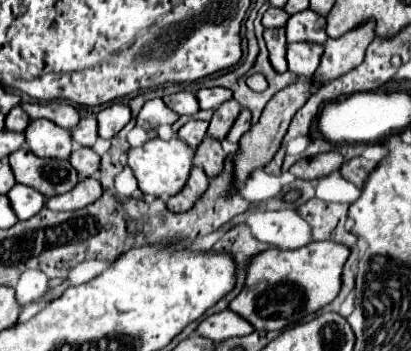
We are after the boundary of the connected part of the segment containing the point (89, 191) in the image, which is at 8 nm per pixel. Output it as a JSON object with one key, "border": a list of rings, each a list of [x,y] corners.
{"border":[[[83,178],[67,194],[47,198],[45,208],[49,208],[49,210],[81,210],[87,204],[95,202],[99,198],[99,194],[103,194],[101,184],[95,178]]]}

